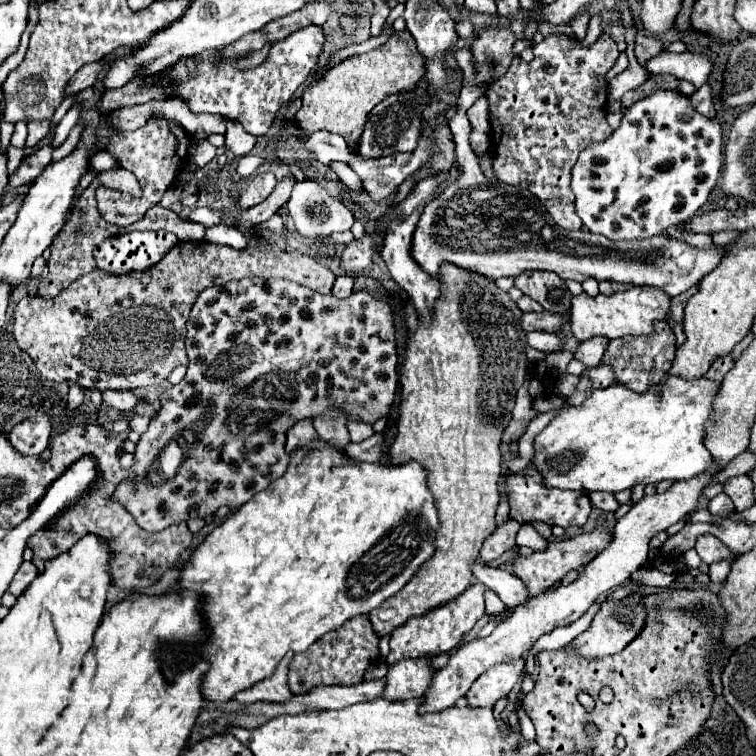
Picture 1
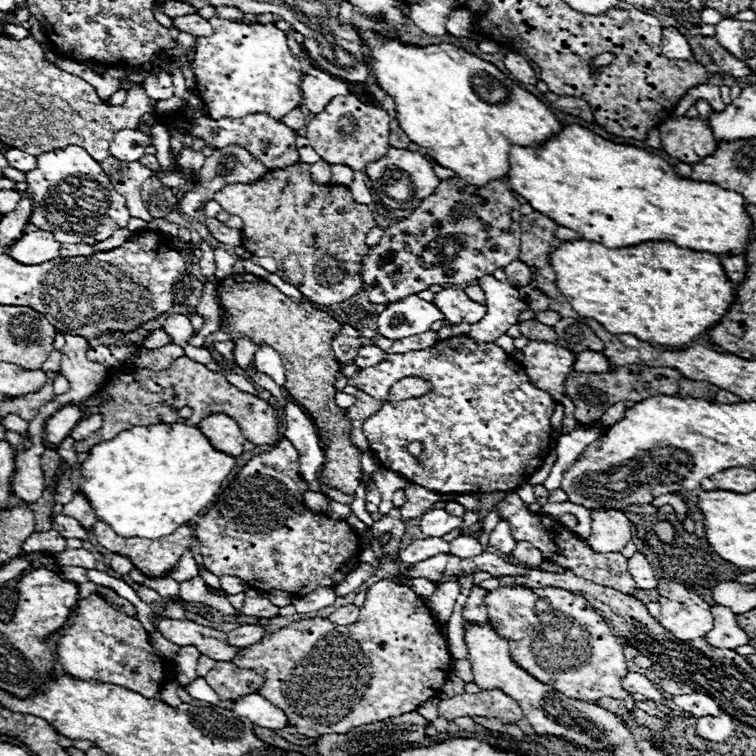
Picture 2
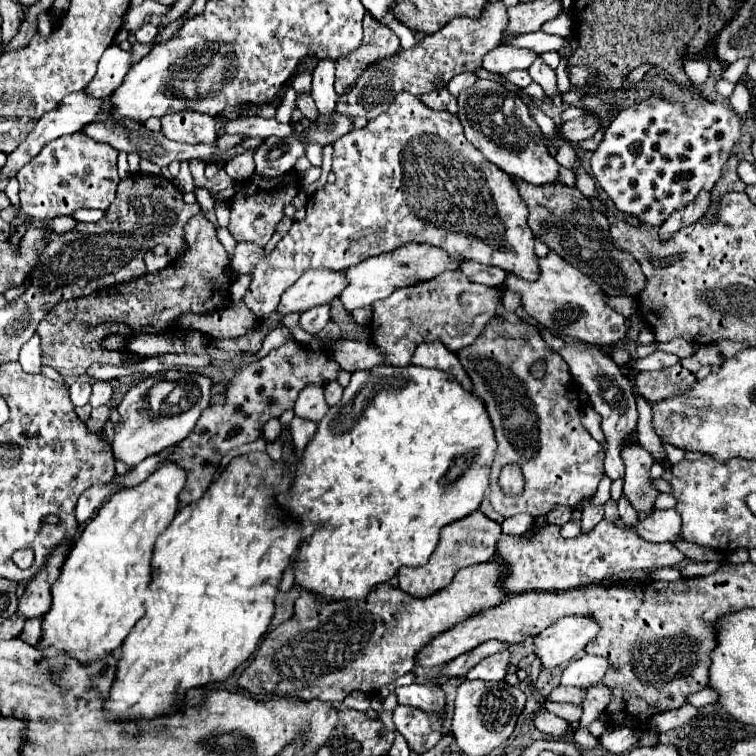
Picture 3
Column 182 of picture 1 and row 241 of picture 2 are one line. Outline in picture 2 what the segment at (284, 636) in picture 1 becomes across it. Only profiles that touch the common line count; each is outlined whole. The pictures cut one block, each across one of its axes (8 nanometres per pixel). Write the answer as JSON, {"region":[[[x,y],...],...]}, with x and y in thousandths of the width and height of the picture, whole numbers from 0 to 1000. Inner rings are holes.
{"region":[[[772,315],[751,317],[733,328],[733,333],[728,336],[728,349],[735,360],[738,384],[749,392],[749,397],[767,418],[791,423],[804,439],[836,442],[852,452],[881,458],[913,455],[918,447],[923,447],[923,442],[950,429],[950,423],[971,399],[971,378],[960,368],[947,336],[899,328],[889,320],[849,320],[844,325],[812,331],[788,320],[778,320]]]}

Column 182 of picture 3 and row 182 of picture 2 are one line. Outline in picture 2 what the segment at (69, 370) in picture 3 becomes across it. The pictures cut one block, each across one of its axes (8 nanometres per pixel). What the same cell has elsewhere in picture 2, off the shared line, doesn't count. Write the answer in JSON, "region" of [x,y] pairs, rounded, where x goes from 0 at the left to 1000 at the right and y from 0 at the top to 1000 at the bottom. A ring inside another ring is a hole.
{"region":[[[394,214],[394,217],[381,220],[381,222],[373,222],[373,225],[357,225],[357,228],[352,228],[352,233],[347,233],[347,238],[339,238],[336,243],[303,243],[284,255],[282,265],[288,267],[299,280],[312,283],[312,286],[320,288],[320,294],[323,294],[323,302],[320,302],[320,325],[323,325],[331,336],[336,336],[336,339],[360,339],[360,341],[365,344],[365,349],[368,349],[368,360],[365,360],[365,362],[368,362],[376,373],[392,378],[410,399],[415,399],[415,402],[421,402],[421,405],[437,405],[437,402],[455,399],[455,397],[460,397],[463,392],[468,392],[471,386],[479,384],[479,370],[476,370],[476,339],[481,339],[481,333],[487,333],[487,325],[484,325],[481,315],[484,315],[484,307],[497,299],[495,286],[492,286],[492,280],[489,280],[489,275],[487,275],[484,270],[474,270],[474,267],[466,262],[466,257],[463,257],[463,251],[460,251],[458,246],[444,246],[444,243],[421,246],[421,243],[415,243],[415,241],[413,241],[413,230],[410,230],[410,217]]]}

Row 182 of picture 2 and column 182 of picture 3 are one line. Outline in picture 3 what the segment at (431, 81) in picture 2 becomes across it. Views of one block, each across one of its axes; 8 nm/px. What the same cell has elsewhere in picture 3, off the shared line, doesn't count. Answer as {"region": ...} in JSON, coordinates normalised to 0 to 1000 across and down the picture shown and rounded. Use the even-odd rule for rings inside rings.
{"region":[[[214,614],[204,627],[198,627],[188,640],[177,646],[164,646],[148,653],[148,659],[130,675],[130,680],[114,693],[108,706],[101,712],[77,767],[69,780],[69,802],[56,815],[56,841],[50,849],[50,860],[56,870],[71,870],[85,865],[103,873],[106,878],[119,878],[138,868],[146,868],[153,857],[161,854],[164,844],[175,833],[175,828],[190,812],[193,780],[201,765],[198,738],[206,712],[220,701],[228,685],[235,677],[235,653],[243,646],[246,624],[233,614]]]}

